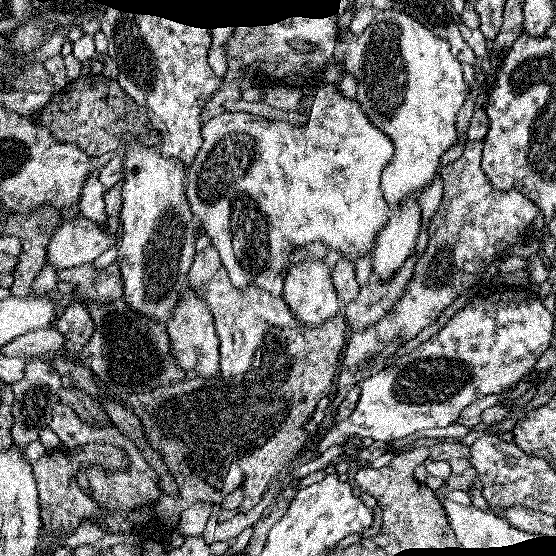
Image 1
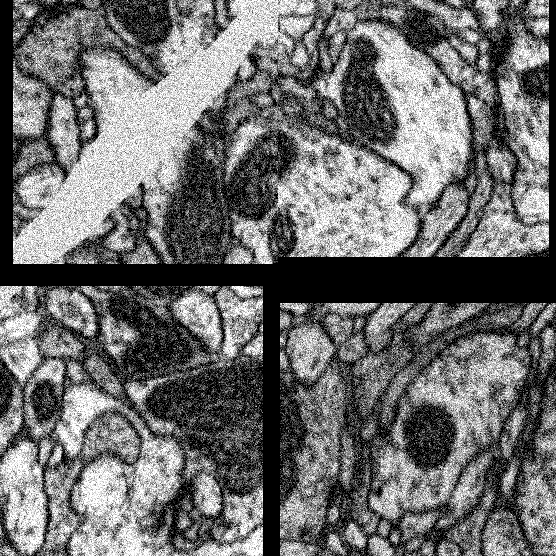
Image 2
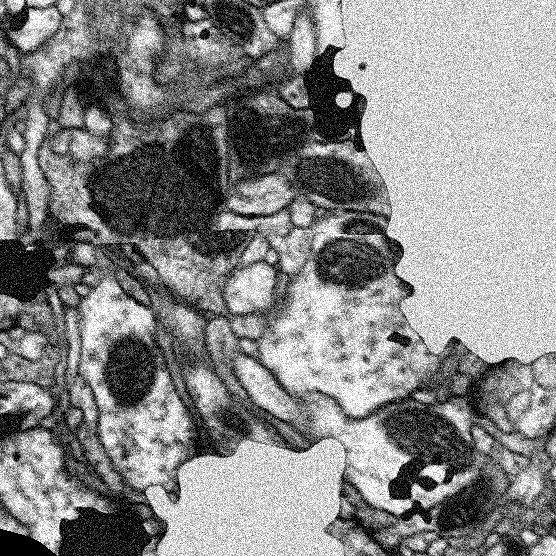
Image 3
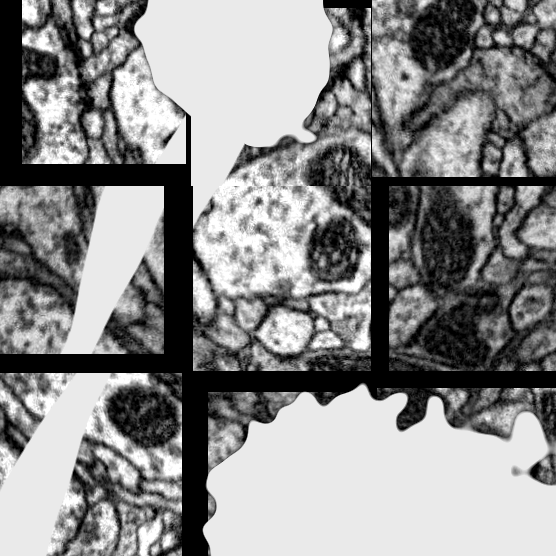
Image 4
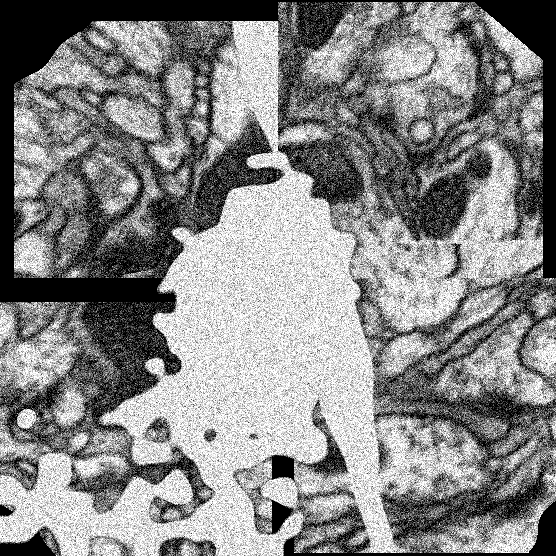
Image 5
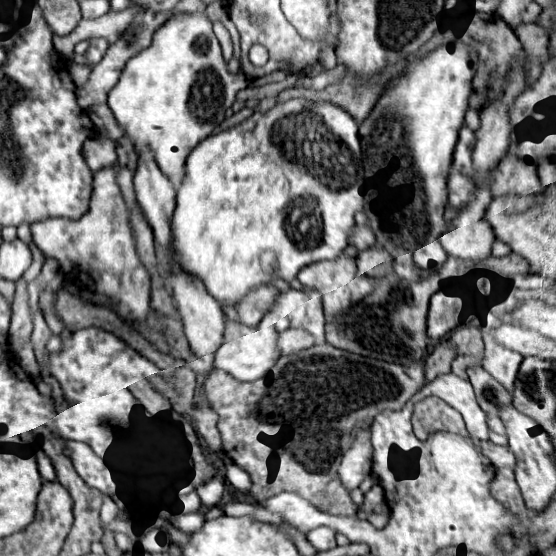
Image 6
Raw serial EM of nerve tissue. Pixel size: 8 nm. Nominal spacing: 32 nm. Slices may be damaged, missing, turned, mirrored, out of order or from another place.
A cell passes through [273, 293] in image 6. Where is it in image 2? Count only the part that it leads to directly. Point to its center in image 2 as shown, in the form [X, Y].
[339, 330]

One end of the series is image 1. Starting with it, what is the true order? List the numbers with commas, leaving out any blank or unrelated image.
1, 3, 4, 2, 5, 6

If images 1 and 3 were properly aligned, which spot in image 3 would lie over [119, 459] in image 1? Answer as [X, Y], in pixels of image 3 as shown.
[164, 72]

